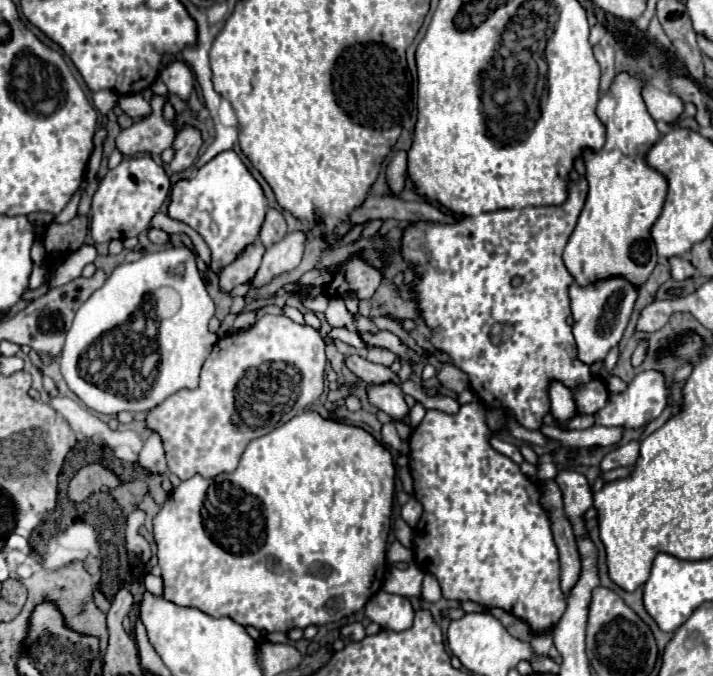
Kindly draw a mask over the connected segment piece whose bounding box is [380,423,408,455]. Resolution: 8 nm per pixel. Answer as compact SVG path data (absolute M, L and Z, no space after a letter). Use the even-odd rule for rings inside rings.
M384 423L380 435L382 435L382 443L384 443L386 447L392 447L392 449L404 453L404 455L408 453L408 443L404 443L404 441L398 437L398 431L396 431L396 427L394 427L392 423Z

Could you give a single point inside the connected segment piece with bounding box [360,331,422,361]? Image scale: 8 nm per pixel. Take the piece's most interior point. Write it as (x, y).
(385, 339)

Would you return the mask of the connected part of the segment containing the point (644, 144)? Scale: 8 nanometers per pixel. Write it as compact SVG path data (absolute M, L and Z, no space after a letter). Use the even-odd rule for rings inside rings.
M622 71L614 77L608 93L600 97L596 107L596 115L606 127L606 143L600 151L582 151L588 197L564 247L564 263L578 285L624 275L640 287L658 263L650 229L662 213L668 183L662 173L646 163L646 155L660 139L660 131L644 105L642 87L644 81L640 77Z

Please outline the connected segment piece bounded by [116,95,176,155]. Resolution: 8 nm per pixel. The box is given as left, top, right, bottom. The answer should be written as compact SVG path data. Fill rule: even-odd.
M154 95L150 105L154 113L144 119L136 121L132 127L122 129L116 137L116 147L122 155L134 155L134 153L150 153L160 155L164 149L172 147L176 137L176 127L168 125L162 119L162 105L168 101L168 97Z

